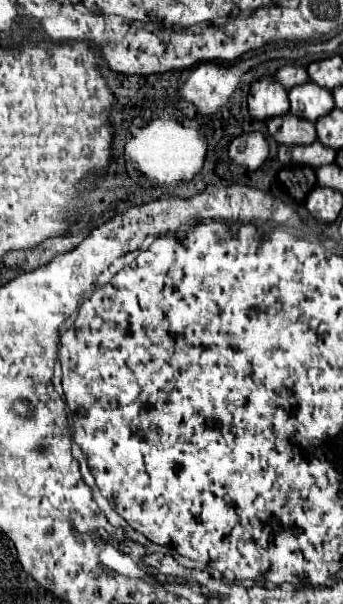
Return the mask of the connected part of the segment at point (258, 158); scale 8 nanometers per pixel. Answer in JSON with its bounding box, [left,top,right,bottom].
[229,132,269,172]

